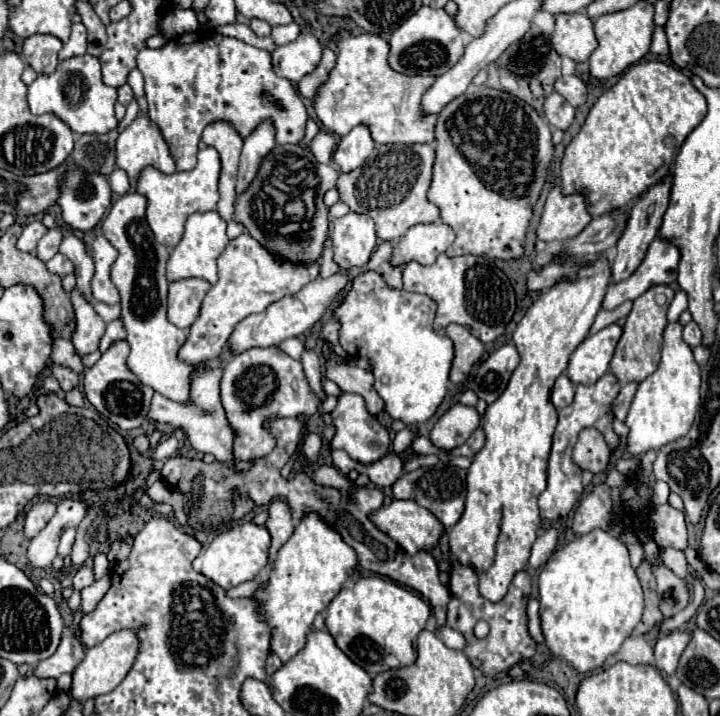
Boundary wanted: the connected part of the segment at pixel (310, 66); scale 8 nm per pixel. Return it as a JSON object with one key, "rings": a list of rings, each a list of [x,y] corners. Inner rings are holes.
{"rings":[[[301,34],[295,42],[279,46],[273,52],[273,68],[277,76],[297,84],[303,76],[313,72],[321,62],[323,46],[313,34]]]}

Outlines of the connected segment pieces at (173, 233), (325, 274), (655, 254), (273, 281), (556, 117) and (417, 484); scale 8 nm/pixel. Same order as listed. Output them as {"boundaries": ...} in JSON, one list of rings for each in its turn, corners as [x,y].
{"boundaries":[[[[205,148],[199,152],[197,158],[199,158],[197,166],[189,172],[163,174],[149,166],[139,174],[139,180],[137,180],[137,192],[147,198],[149,228],[153,230],[155,240],[159,244],[167,246],[169,250],[179,244],[183,228],[185,228],[185,220],[193,212],[215,210],[215,206],[219,202],[219,192],[217,192],[217,180],[219,180],[219,170],[221,170],[219,154],[215,148]]],[[[331,230],[329,236],[325,240],[325,248],[323,248],[323,256],[321,256],[321,278],[329,278],[333,274],[337,274],[339,268],[333,260],[333,246],[331,246]]],[[[655,238],[641,262],[641,266],[621,282],[611,282],[603,298],[603,310],[615,310],[627,300],[635,300],[647,288],[657,284],[671,284],[677,278],[679,250],[661,238]]],[[[243,232],[239,238],[231,240],[219,256],[219,280],[207,292],[201,314],[191,326],[189,338],[179,350],[179,358],[189,364],[201,364],[211,358],[217,358],[225,348],[225,342],[231,330],[249,314],[263,312],[275,300],[281,300],[287,294],[297,294],[305,284],[313,282],[319,276],[319,260],[313,264],[289,264],[289,260],[277,260],[273,252],[261,248],[249,232]]],[[[553,92],[545,98],[545,118],[551,126],[555,128],[561,128],[561,130],[567,130],[575,118],[575,108],[559,94],[559,92]]],[[[435,464],[429,468],[419,468],[413,472],[405,472],[403,480],[397,480],[391,486],[391,496],[397,500],[415,500],[423,508],[431,510],[445,528],[451,528],[459,522],[465,504],[465,470],[453,464]]]]}

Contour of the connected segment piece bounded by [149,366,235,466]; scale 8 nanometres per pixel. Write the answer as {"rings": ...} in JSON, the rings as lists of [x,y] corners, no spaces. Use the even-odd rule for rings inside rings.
{"rings":[[[199,366],[193,372],[191,382],[191,404],[177,404],[173,400],[167,400],[165,396],[157,394],[151,400],[149,418],[159,424],[171,424],[175,428],[183,428],[185,434],[189,434],[189,442],[197,452],[213,454],[223,464],[233,464],[233,432],[227,426],[225,410],[219,400],[219,380],[221,380],[221,368],[209,368]]]}

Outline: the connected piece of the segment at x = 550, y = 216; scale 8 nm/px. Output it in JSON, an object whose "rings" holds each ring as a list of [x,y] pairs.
{"rings":[[[555,186],[545,202],[537,236],[545,242],[569,240],[589,226],[591,214],[587,212],[587,198],[583,194],[565,196]]]}

